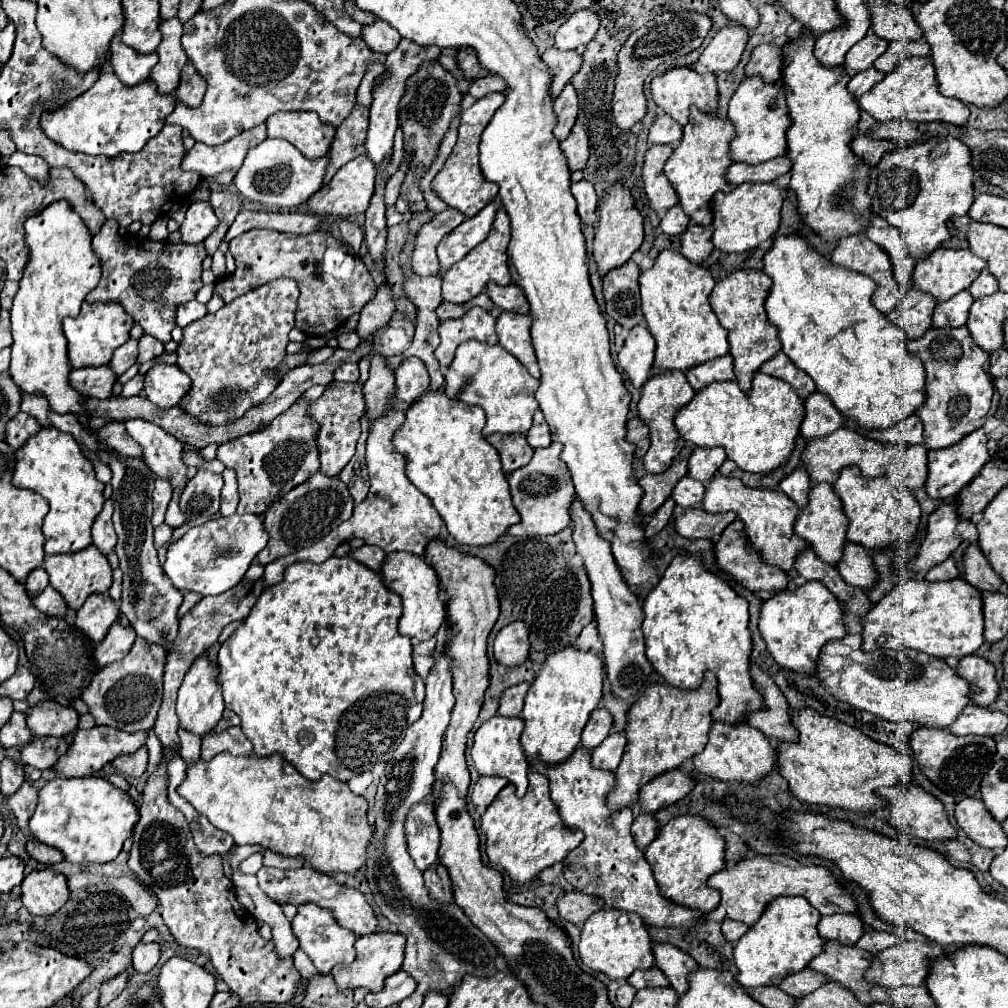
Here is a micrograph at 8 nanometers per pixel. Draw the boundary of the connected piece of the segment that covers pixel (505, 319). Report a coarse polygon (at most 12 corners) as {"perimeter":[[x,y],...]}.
{"perimeter":[[504,311],[498,343],[532,377],[540,377],[530,339],[530,317]]}

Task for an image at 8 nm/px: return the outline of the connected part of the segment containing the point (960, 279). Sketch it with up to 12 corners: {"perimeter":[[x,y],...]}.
{"perimeter":[[938,247],[916,261],[912,287],[946,301],[998,291],[986,261]]}

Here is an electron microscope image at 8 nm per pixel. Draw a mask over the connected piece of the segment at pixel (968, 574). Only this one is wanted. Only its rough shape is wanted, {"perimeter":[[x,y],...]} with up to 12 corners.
{"perimeter":[[976,543],[964,551],[964,579],[980,591],[998,591],[992,571]]}

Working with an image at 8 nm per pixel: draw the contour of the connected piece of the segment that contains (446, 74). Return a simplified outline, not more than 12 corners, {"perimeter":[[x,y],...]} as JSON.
{"perimeter":[[426,61],[406,79],[400,129],[412,151],[400,197],[428,209],[420,181],[462,109],[456,77]]}

